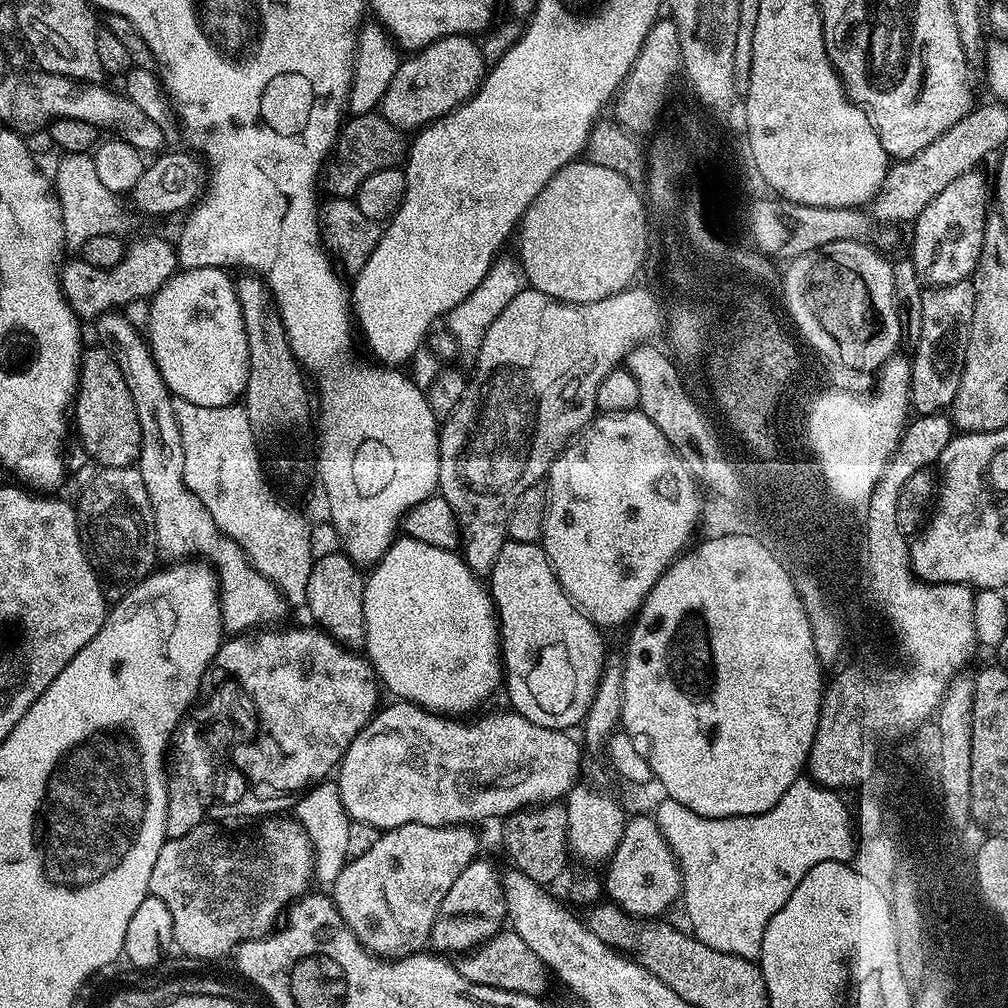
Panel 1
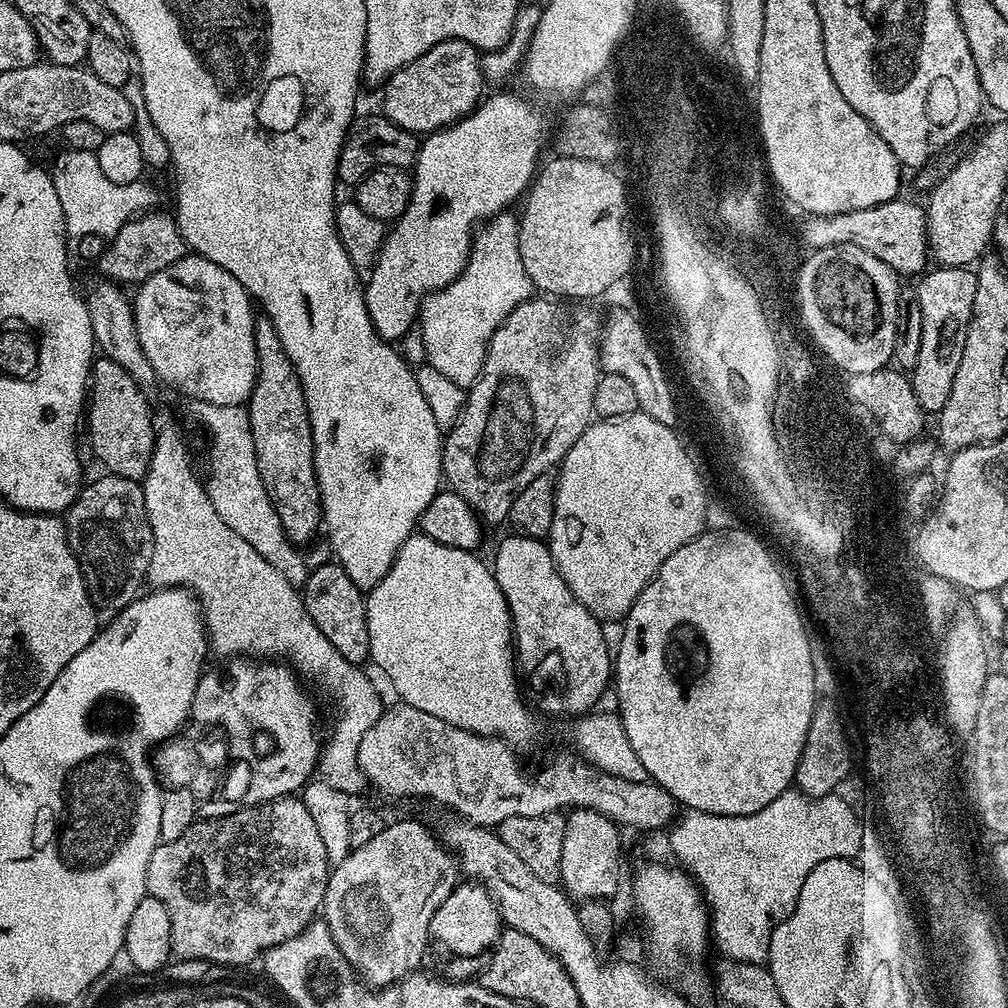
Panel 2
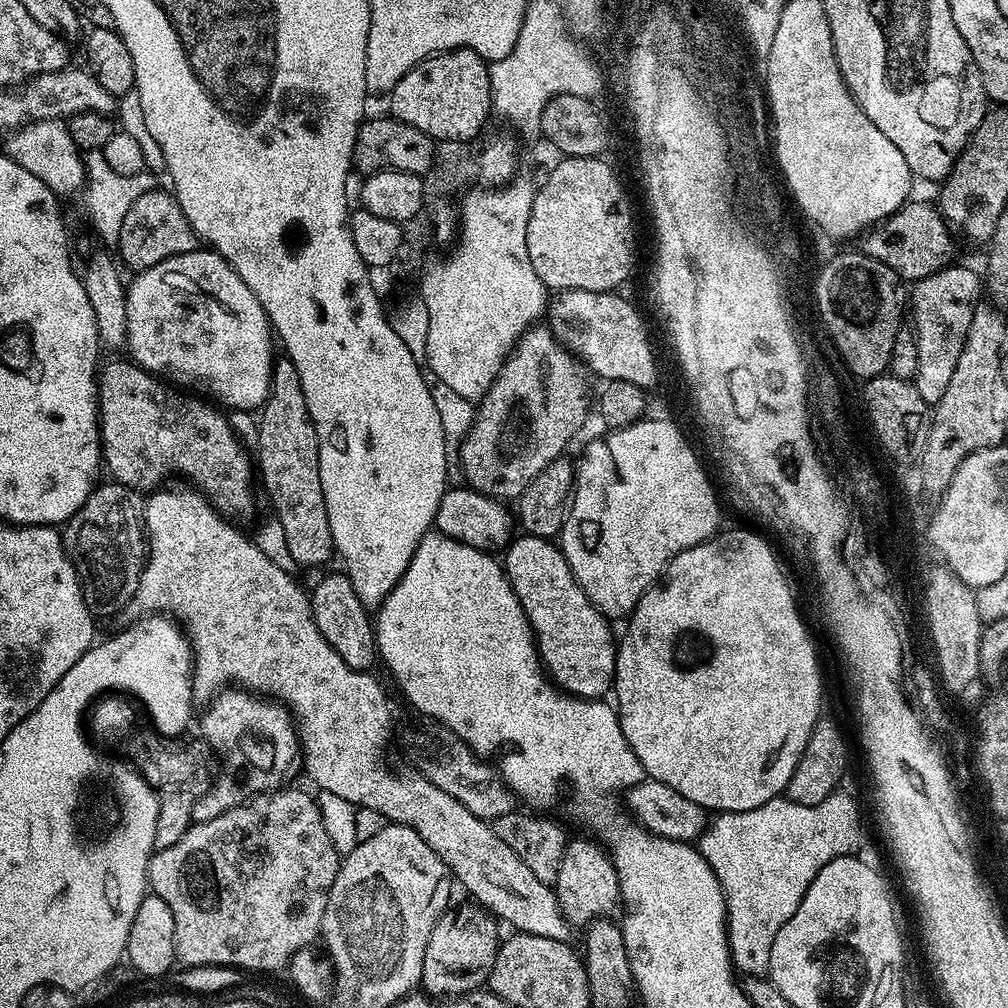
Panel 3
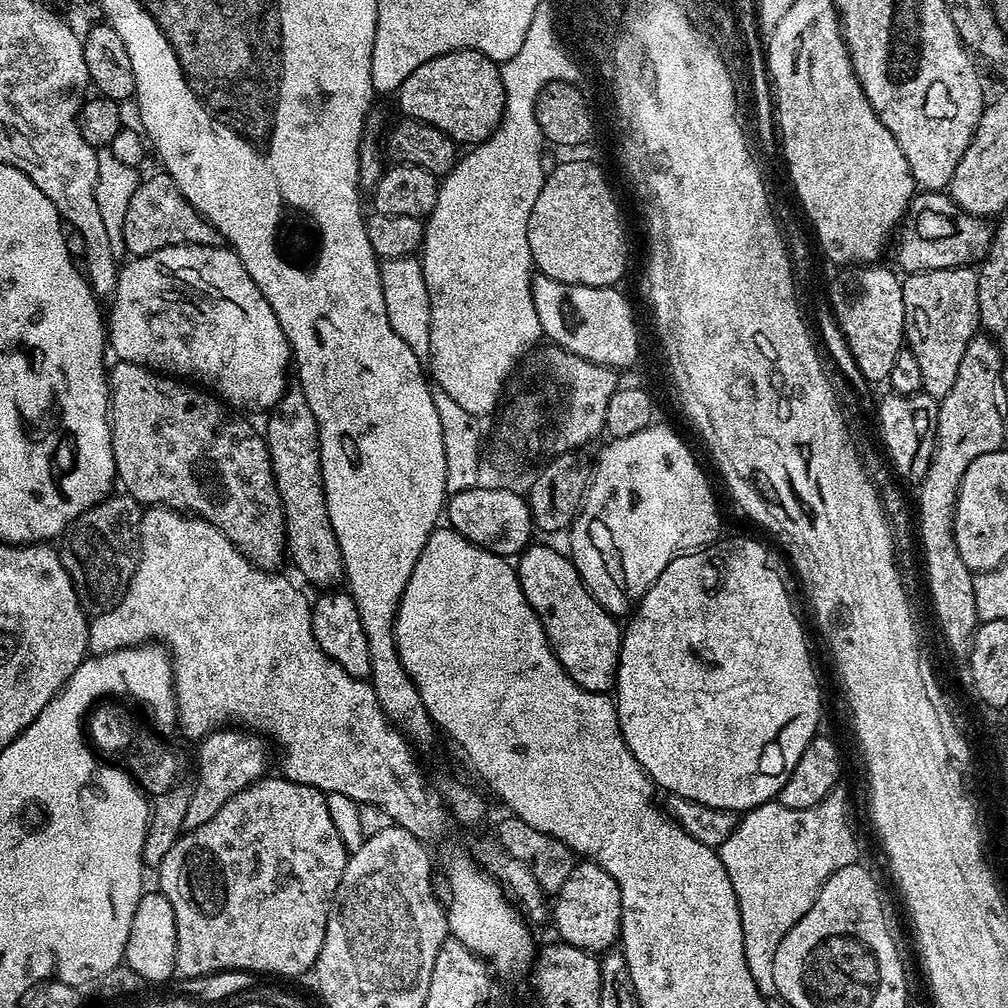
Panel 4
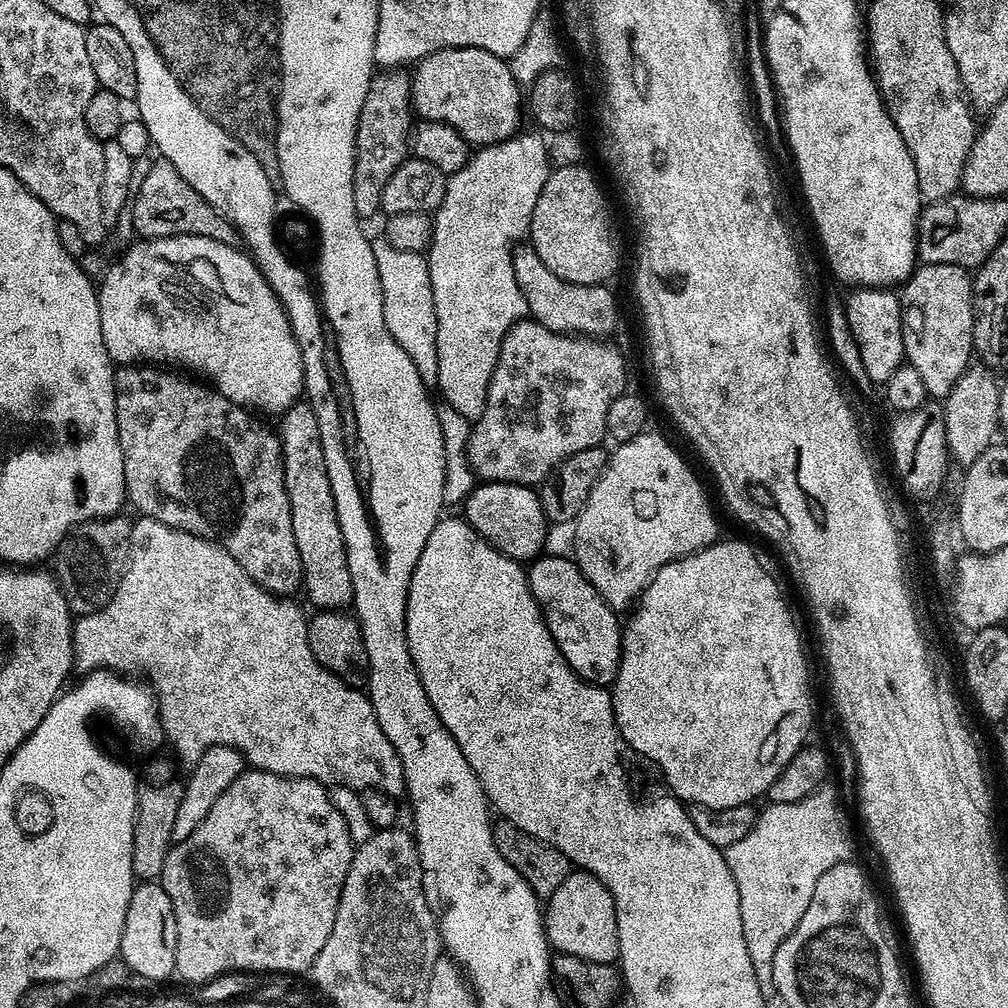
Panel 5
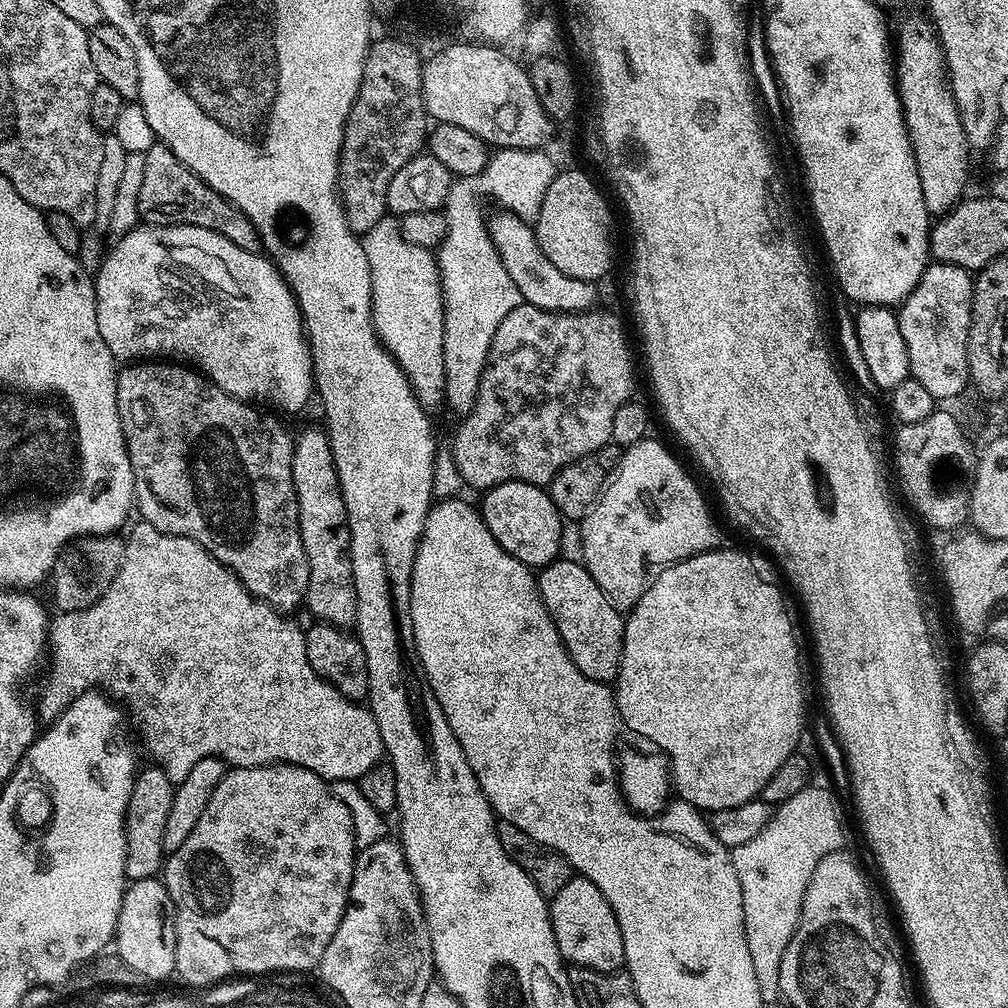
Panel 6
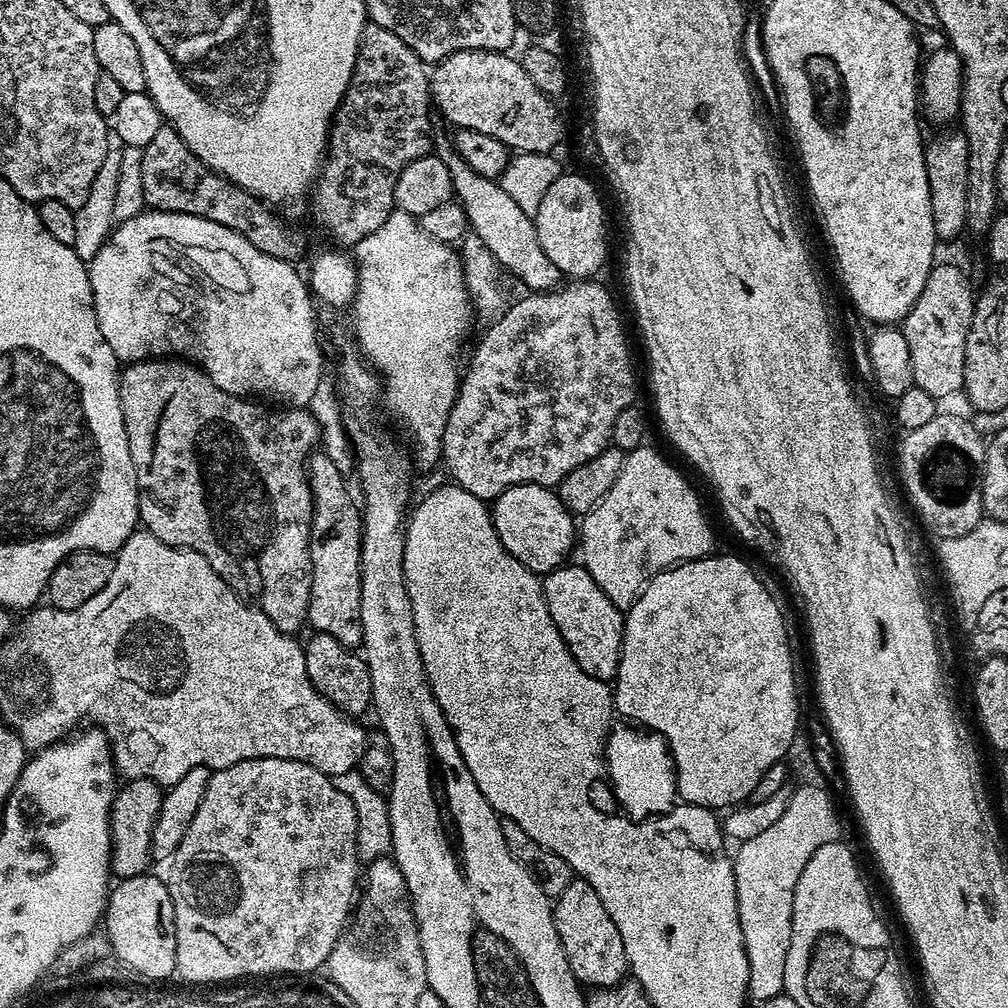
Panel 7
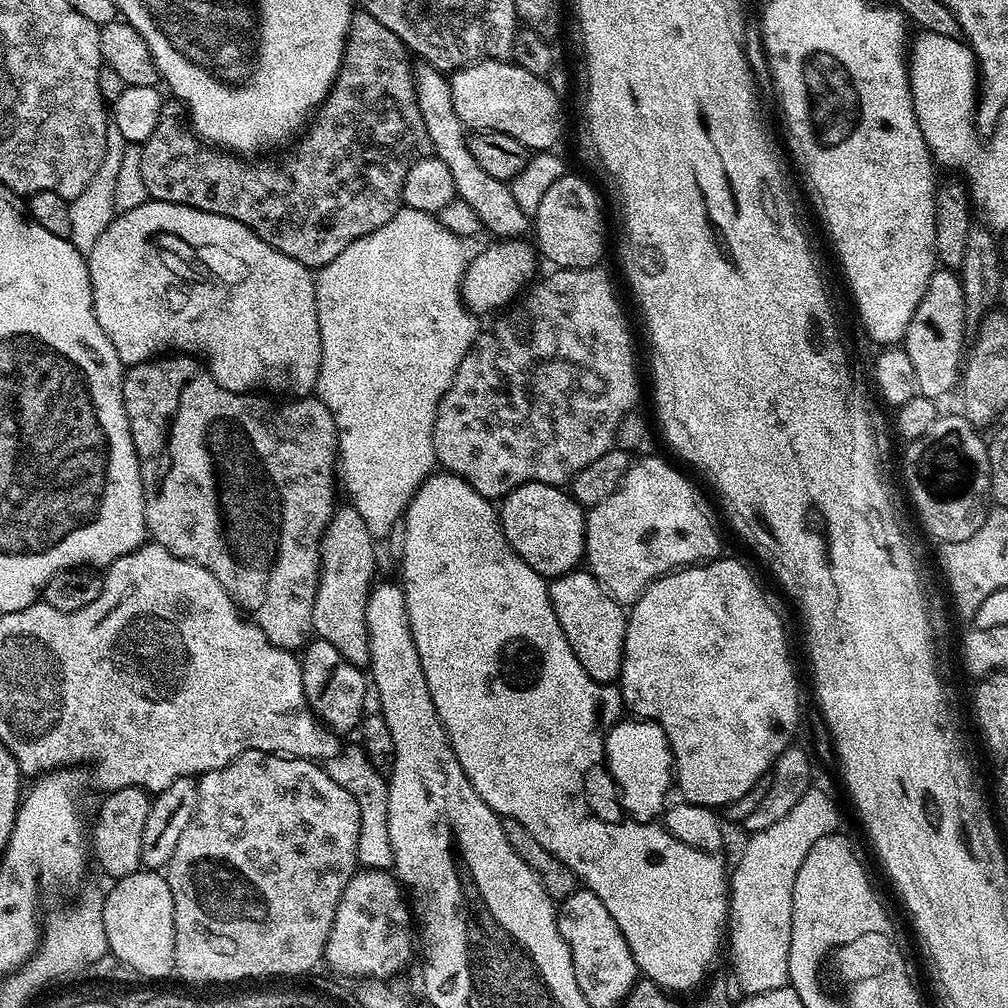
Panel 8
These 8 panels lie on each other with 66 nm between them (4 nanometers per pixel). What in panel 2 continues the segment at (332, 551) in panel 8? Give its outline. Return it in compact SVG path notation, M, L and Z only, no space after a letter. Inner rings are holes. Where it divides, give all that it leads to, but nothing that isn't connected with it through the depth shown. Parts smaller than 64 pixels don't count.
M262 358L256 370L256 385L246 401L250 414L250 430L254 434L258 474L266 494L290 538L297 546L305 546L322 528L322 509L320 506L320 487L314 466L314 438L310 418L306 410L306 398L302 394L302 382L294 370L294 362L284 362L285 358Z

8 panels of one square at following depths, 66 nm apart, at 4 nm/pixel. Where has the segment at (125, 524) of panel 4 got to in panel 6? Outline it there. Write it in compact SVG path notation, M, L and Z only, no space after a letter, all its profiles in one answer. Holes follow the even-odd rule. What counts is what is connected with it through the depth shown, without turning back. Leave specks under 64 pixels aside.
M119 535L110 536L80 536L72 540L58 554L50 573L52 584L52 600L60 612L81 612L98 598L106 594L110 582L118 574L124 561L125 541ZM120 539L120 540L119 540Z

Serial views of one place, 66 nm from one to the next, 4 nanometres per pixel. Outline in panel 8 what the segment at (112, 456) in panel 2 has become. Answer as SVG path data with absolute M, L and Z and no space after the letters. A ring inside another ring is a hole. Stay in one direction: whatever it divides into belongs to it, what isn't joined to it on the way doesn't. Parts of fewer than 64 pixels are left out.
M168 354L163 358L131 365L124 373L122 398L130 422L134 450L138 454L140 477L144 483L144 527L147 535L155 543L170 550L170 554L210 570L210 574L214 574L214 578L218 578L218 582L222 582L224 589L231 594L232 601L241 613L247 614L274 646L289 650L303 649L313 635L312 615L320 581L320 542L324 539L324 531L332 521L332 513L338 504L336 423L326 406L312 394L285 399L285 404L275 404L272 401L275 399L265 398L260 394L231 392L218 386L212 373L199 359L187 354Z

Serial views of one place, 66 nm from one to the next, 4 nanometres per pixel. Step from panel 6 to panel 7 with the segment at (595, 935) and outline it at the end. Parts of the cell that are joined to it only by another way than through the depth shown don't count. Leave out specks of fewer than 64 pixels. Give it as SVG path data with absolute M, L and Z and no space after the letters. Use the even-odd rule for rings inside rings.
M574 878L570 886L566 886L566 890L562 890L562 894L555 897L552 917L558 930L558 938L564 947L566 962L570 962L570 970L581 985L612 988L629 975L622 934L618 934L614 918L606 914L606 906L602 906L602 898L598 898L598 890L594 890L590 882Z

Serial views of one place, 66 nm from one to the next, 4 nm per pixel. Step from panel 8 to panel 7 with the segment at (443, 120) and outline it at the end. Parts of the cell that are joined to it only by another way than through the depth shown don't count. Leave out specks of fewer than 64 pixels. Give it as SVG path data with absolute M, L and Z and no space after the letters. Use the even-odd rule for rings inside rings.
M437 139L434 152L442 162L446 162L446 170L450 170L452 190L455 199L464 205L469 229L480 235L485 250L497 260L495 263L501 269L504 267L510 275L517 276L528 287L525 289L532 292L547 292L555 289L561 283L562 274L554 266L554 262L546 258L542 246L536 241L535 219L522 211L518 202L510 198L510 194L506 194L499 180L482 178L477 172L470 170L470 166L462 162L451 139Z

